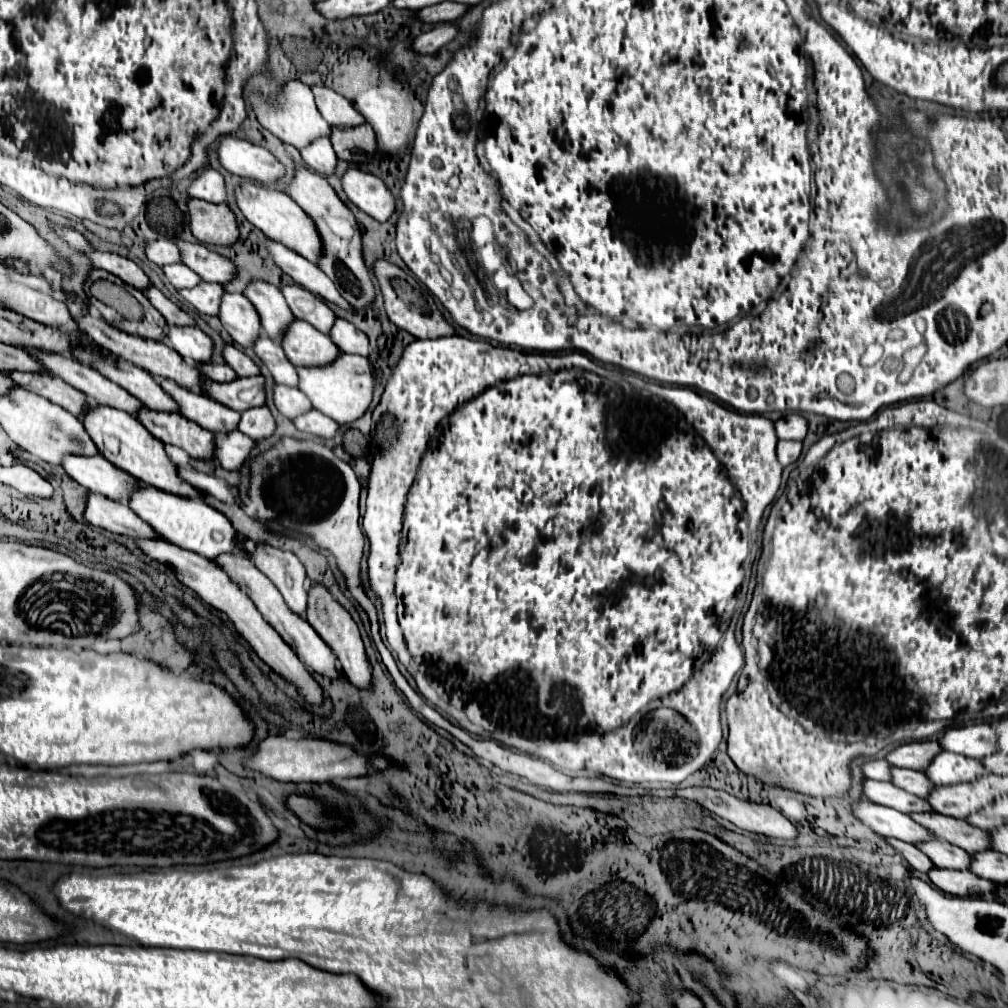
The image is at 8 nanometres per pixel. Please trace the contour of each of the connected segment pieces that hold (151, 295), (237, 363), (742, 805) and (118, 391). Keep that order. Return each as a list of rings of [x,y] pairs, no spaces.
[[[149,287],[147,291],[143,291],[145,293],[145,297],[151,301],[151,305],[167,319],[167,323],[169,325],[195,325],[193,323],[193,319],[187,315],[187,313],[183,313],[175,303],[171,303],[157,287]]]
[[[225,345],[221,351],[225,363],[237,373],[237,377],[253,377],[259,375],[259,367],[239,349],[235,349],[233,345]]]
[[[693,787],[693,789],[677,789],[677,797],[687,799],[687,801],[695,801],[701,807],[705,807],[709,813],[731,821],[733,825],[737,825],[743,831],[755,833],[755,835],[765,835],[769,839],[779,839],[779,841],[795,841],[799,837],[799,831],[795,829],[795,825],[785,819],[779,811],[771,809],[771,805],[757,805],[757,803],[749,803],[749,801],[741,801],[725,791],[717,791],[717,789],[705,789],[705,787]]]
[[[21,347],[23,351],[27,351],[31,357],[37,359],[37,363],[43,367],[43,371],[49,375],[49,377],[57,377],[57,379],[63,379],[67,385],[79,389],[81,393],[85,393],[89,397],[91,403],[97,403],[97,405],[109,405],[109,407],[115,407],[115,409],[121,409],[121,411],[127,411],[131,415],[137,413],[137,405],[143,405],[141,401],[137,401],[133,395],[129,395],[125,389],[121,389],[119,385],[111,383],[109,379],[101,377],[95,369],[89,369],[89,365],[79,365],[79,361],[73,361],[69,355],[65,357],[63,353],[53,353],[53,351],[43,351],[43,349],[33,349],[33,347]]]

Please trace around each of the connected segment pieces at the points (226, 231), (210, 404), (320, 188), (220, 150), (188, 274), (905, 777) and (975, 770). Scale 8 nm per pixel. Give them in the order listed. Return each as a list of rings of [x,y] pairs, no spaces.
[[[189,199],[189,229],[199,243],[233,245],[239,237],[235,215],[227,205],[213,205],[201,199]]]
[[[159,377],[159,385],[177,403],[179,413],[189,421],[195,421],[203,429],[213,433],[229,433],[237,429],[237,421],[239,421],[237,411],[217,401],[209,401],[209,397],[201,397],[201,393],[181,387],[175,381],[163,377]]]
[[[295,163],[295,175],[285,183],[285,193],[313,219],[315,229],[321,239],[321,255],[317,267],[335,283],[341,297],[351,303],[355,309],[367,307],[373,297],[373,283],[369,279],[369,271],[363,263],[361,255],[361,233],[357,229],[357,221],[353,213],[341,203],[337,193],[327,185],[327,181],[319,175],[309,171],[303,163]]]
[[[225,135],[217,141],[217,157],[219,163],[239,177],[257,181],[257,183],[271,183],[285,175],[283,165],[263,147],[257,147],[245,139]]]
[[[181,263],[163,265],[161,269],[163,269],[165,277],[169,279],[169,283],[175,289],[189,289],[189,287],[195,287],[195,285],[201,283],[201,279],[197,277],[197,273],[193,273],[191,269],[185,269],[185,265],[181,265]]]
[[[893,767],[891,783],[917,797],[925,797],[925,793],[929,793],[929,789],[933,789],[933,785],[929,785],[929,781],[925,781],[925,775],[921,771],[913,771],[913,769]]]
[[[941,751],[923,773],[931,779],[933,785],[955,785],[959,781],[971,781],[973,777],[981,777],[985,769],[977,759]]]

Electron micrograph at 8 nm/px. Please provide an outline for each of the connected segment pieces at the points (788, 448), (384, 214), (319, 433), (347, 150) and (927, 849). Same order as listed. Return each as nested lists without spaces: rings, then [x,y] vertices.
[[[779,441],[777,443],[777,459],[781,463],[781,467],[787,467],[791,463],[795,463],[801,455],[801,443],[797,441]]]
[[[349,167],[341,175],[341,185],[349,201],[367,215],[371,215],[373,219],[377,219],[379,223],[385,223],[391,217],[395,201],[391,191],[379,177],[359,167]]]
[[[311,409],[311,411],[295,417],[293,425],[299,431],[305,431],[305,433],[309,433],[313,437],[321,437],[321,439],[333,437],[337,433],[337,429],[339,429],[339,425],[333,419],[329,419],[327,415],[319,413],[317,409]]]
[[[369,123],[357,127],[331,127],[331,145],[343,161],[365,161],[375,149],[375,133]]]
[[[927,839],[921,843],[915,843],[919,851],[923,851],[935,867],[945,867],[945,869],[965,869],[969,865],[969,853],[963,851],[961,847],[949,845],[947,841],[941,839]]]

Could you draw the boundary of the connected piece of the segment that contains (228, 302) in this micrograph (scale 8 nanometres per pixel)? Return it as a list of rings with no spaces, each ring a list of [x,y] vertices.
[[[225,293],[219,303],[219,319],[223,329],[241,347],[249,347],[259,335],[259,317],[253,305],[241,293]]]

